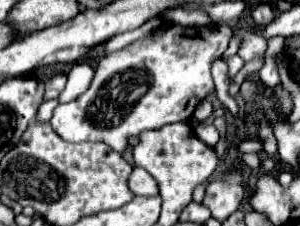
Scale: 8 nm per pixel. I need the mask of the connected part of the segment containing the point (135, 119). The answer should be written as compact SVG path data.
M166 26L164 30L160 28L154 32L154 36L146 36L122 50L108 54L98 62L90 88L76 100L56 106L50 118L50 126L66 142L104 142L116 152L122 152L128 146L128 136L138 136L142 130L156 130L164 124L190 120L196 106L214 92L210 66L214 60L222 58L230 36L232 28L228 26Z

